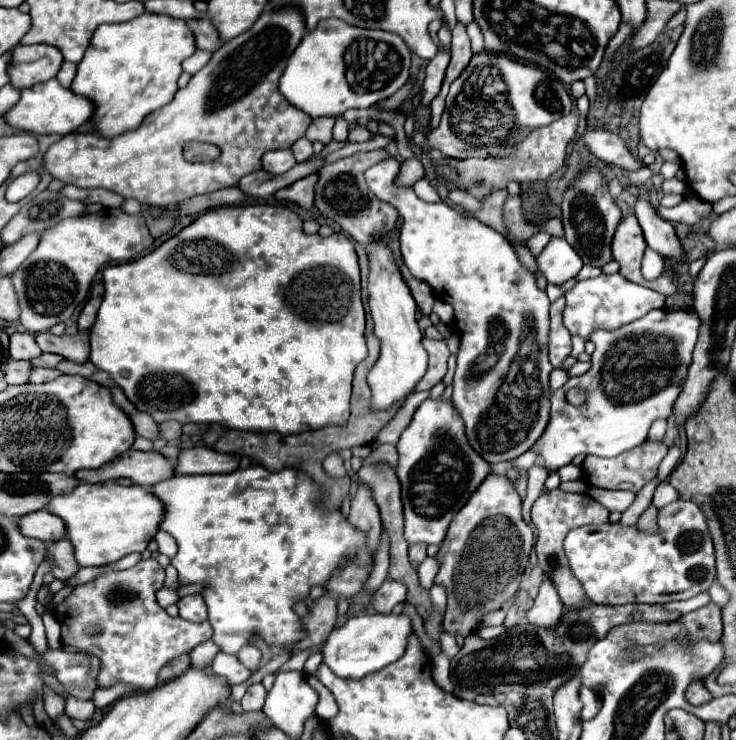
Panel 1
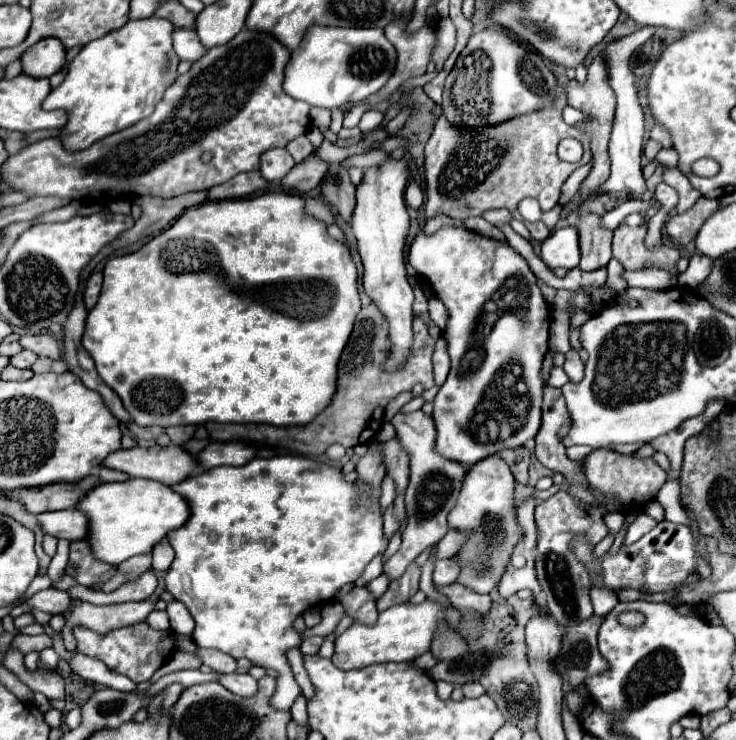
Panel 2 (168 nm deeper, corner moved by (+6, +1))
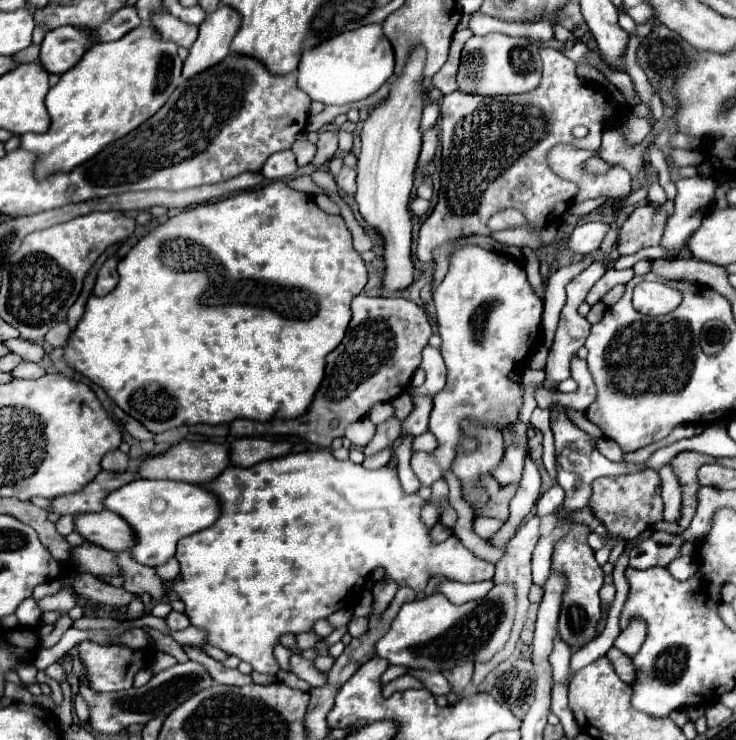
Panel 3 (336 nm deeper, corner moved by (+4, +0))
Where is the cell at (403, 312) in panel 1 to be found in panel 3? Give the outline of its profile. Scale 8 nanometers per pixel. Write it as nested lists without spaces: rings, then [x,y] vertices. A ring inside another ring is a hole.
[[[414,46],[410,56],[406,58],[402,74],[394,80],[390,94],[384,102],[374,106],[362,126],[362,152],[358,158],[358,192],[356,202],[360,206],[362,218],[378,228],[378,232],[386,240],[384,248],[384,288],[390,292],[406,290],[412,284],[412,218],[408,212],[410,190],[414,184],[418,154],[422,146],[420,120],[422,110],[426,106],[426,86],[424,86],[424,62],[426,50],[424,46]]]

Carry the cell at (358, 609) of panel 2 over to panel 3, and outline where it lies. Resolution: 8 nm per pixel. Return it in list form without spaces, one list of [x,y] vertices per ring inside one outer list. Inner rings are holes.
[[[352,618],[350,624],[348,624],[348,632],[350,632],[352,638],[362,636],[366,630],[368,630],[368,620],[366,618]]]

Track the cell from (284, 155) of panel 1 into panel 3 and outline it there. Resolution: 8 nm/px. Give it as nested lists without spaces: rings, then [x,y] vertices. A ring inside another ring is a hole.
[[[282,150],[282,152],[276,152],[272,154],[264,168],[262,168],[262,174],[264,178],[268,180],[286,180],[288,176],[292,176],[296,172],[296,156],[292,154],[292,150]]]

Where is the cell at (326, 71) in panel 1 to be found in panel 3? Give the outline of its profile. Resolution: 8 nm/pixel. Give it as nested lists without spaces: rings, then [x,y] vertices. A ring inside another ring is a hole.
[[[366,24],[350,32],[342,32],[332,40],[302,54],[298,66],[298,88],[304,90],[312,100],[322,104],[344,106],[360,102],[374,94],[394,74],[394,48],[386,40],[380,24]]]

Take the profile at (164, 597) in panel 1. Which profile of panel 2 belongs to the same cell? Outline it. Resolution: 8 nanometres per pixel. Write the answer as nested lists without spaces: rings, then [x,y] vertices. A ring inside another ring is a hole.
[[[150,599],[140,601],[140,603],[120,603],[120,605],[106,605],[106,607],[96,607],[84,601],[72,601],[70,609],[64,613],[66,617],[66,624],[63,628],[64,645],[69,651],[76,649],[72,629],[78,623],[98,633],[108,633],[114,627],[124,627],[128,623],[144,621],[154,611],[154,607],[156,603]]]

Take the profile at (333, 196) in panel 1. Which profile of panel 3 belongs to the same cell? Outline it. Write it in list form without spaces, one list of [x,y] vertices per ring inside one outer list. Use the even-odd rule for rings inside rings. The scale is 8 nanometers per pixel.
[[[344,164],[340,174],[336,176],[336,184],[346,196],[352,196],[356,192],[356,170]]]

